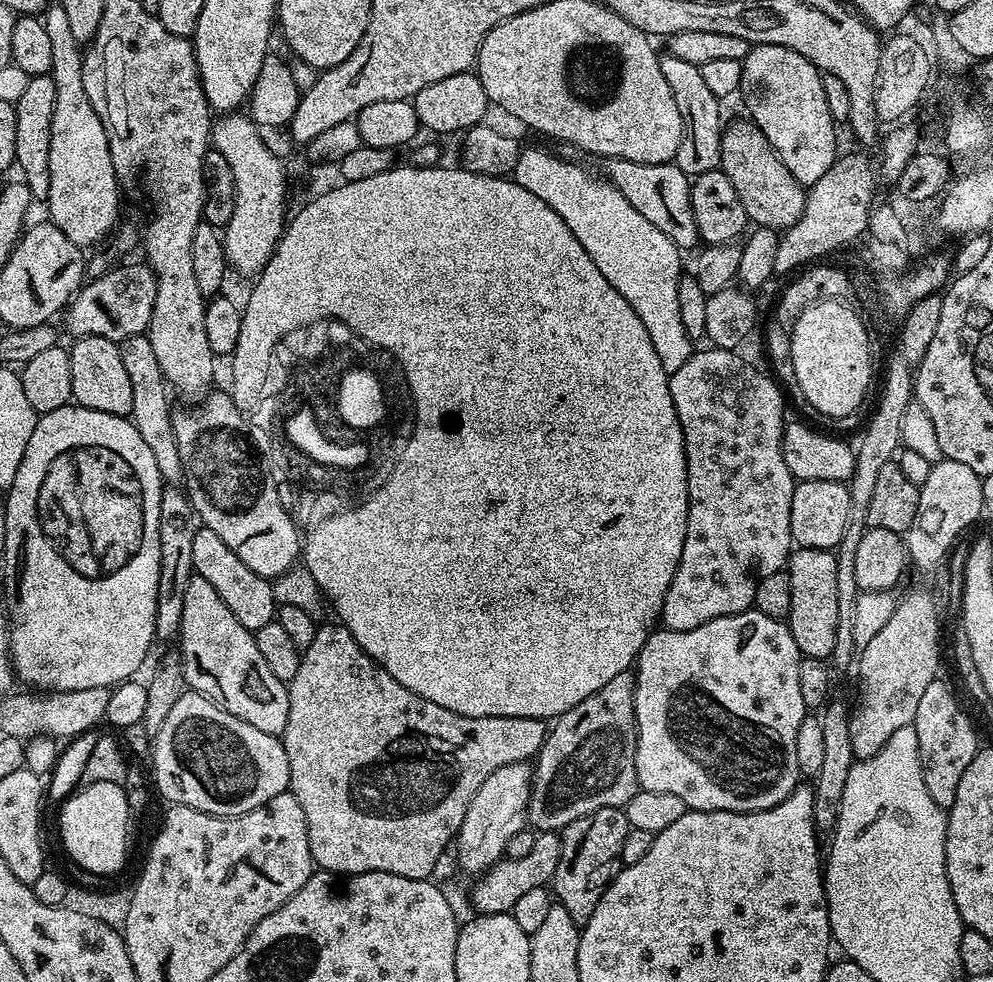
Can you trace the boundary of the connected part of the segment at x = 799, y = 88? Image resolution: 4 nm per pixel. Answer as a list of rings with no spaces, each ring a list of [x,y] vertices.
[[[753,44],[742,61],[739,95],[744,96],[752,123],[766,134],[770,146],[799,184],[810,186],[830,170],[838,158],[838,124],[826,103],[824,77],[819,68],[786,46]]]

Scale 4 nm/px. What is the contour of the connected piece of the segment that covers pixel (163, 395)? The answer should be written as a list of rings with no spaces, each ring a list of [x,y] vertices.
[[[147,335],[131,336],[119,341],[119,345],[122,363],[126,366],[126,374],[130,374],[130,390],[134,390],[131,422],[138,430],[138,434],[142,434],[142,442],[150,446],[150,454],[154,454],[154,462],[158,462],[158,474],[165,485],[183,485],[182,458],[178,454],[178,442],[174,438],[172,425],[174,408],[168,405],[170,390],[162,374],[162,366],[158,366],[158,358],[154,355]]]

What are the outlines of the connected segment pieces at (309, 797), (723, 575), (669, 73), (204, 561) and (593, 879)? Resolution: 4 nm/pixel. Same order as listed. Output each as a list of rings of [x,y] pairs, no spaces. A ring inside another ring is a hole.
[[[339,622],[321,623],[314,634],[314,642],[303,648],[298,662],[298,671],[294,678],[287,681],[290,698],[290,714],[286,722],[286,730],[282,737],[286,758],[290,758],[289,789],[298,798],[298,806],[302,806],[302,814],[306,814],[306,830],[310,842],[312,863],[317,869],[335,872],[345,876],[357,876],[363,872],[385,872],[398,874],[402,878],[415,880],[429,879],[444,851],[449,851],[455,841],[457,832],[462,826],[462,818],[466,818],[466,810],[470,810],[470,802],[474,802],[474,794],[478,794],[478,786],[494,774],[500,766],[522,764],[531,761],[544,744],[546,735],[545,721],[534,718],[470,718],[462,714],[454,714],[454,710],[446,710],[446,706],[438,706],[438,702],[430,702],[414,690],[406,690],[402,682],[390,678],[386,670],[364,653],[362,646],[354,642],[354,634],[346,630]]]
[[[708,346],[705,352],[700,350],[693,351],[692,357],[682,365],[679,370],[674,370],[668,377],[668,385],[670,386],[670,398],[674,398],[674,410],[678,414],[678,422],[682,426],[682,438],[684,439],[684,449],[686,450],[686,470],[688,471],[688,521],[686,522],[686,542],[682,542],[682,558],[678,562],[678,570],[674,570],[674,578],[670,582],[670,590],[666,590],[666,598],[664,605],[660,611],[660,620],[663,627],[669,632],[681,632],[682,630],[694,630],[698,626],[702,626],[706,622],[714,622],[714,618],[722,618],[730,614],[738,614],[739,612],[749,611],[754,605],[754,594],[758,590],[758,582],[762,578],[766,578],[766,574],[774,574],[781,571],[787,565],[788,557],[794,551],[794,541],[792,538],[792,531],[790,530],[790,502],[794,498],[794,490],[797,486],[796,477],[790,474],[790,466],[786,466],[786,458],[784,457],[784,430],[786,427],[786,419],[784,420],[784,396],[781,385],[777,383],[771,375],[759,372],[756,368],[751,368],[746,361],[740,357],[741,353],[736,350],[729,350],[726,348],[718,348],[715,346]]]
[[[664,54],[660,56],[660,65],[662,66],[662,75],[670,85],[670,94],[674,94],[674,102],[678,102],[678,114],[682,114],[684,123],[682,142],[678,146],[678,154],[674,163],[678,166],[678,170],[682,170],[682,174],[686,174],[689,178],[717,171],[720,167],[720,151],[722,150],[720,141],[722,131],[721,97],[713,94],[706,87],[706,82],[702,82],[699,64],[682,62],[671,54]]]
[[[201,526],[198,534],[194,534],[193,557],[193,573],[206,578],[206,582],[214,586],[222,602],[226,602],[226,606],[234,613],[234,618],[242,622],[242,626],[255,634],[259,628],[277,619],[278,605],[274,598],[272,580],[267,576],[254,574],[254,570],[250,570],[250,566],[246,566],[246,562],[242,562],[242,558],[238,558],[238,554],[234,554],[234,550],[230,550],[230,546],[226,546],[226,542],[222,542],[222,538],[214,534],[214,530]]]
[[[603,808],[594,810],[563,829],[560,836],[560,861],[558,870],[554,870],[550,881],[551,891],[574,922],[584,925],[590,922],[594,906],[608,889],[608,884],[616,877],[622,865],[619,861],[622,854],[622,842],[628,833],[628,819],[623,808]]]

